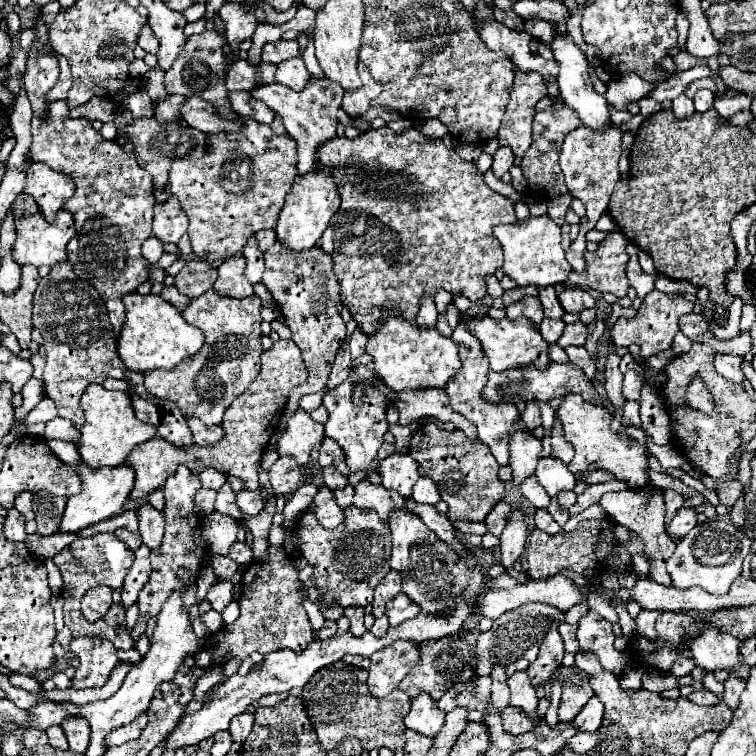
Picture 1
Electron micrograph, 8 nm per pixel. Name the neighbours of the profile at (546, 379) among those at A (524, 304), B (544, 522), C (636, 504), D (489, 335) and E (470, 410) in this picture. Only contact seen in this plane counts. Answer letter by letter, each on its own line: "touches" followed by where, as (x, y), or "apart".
A: apart
B: apart
C: apart
D: touches (521, 365)
E: touches (494, 402)

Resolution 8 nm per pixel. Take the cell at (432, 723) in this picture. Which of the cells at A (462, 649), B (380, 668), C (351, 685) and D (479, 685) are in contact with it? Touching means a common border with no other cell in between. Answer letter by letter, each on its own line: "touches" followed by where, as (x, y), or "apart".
A: touches (425, 692)
B: apart
C: touches (407, 714)
D: touches (440, 708)

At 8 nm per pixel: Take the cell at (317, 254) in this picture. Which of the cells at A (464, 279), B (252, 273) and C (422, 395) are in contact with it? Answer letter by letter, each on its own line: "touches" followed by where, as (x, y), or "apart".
A: touches (333, 272)
B: touches (264, 265)
C: apart

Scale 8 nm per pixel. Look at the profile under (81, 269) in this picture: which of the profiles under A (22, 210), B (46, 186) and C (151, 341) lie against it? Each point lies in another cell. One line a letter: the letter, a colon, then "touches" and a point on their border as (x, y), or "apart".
A: touches (70, 240)
B: touches (64, 174)
C: touches (124, 311)

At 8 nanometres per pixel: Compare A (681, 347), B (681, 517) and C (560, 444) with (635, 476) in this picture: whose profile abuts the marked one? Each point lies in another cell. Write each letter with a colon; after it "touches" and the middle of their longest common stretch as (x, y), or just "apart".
A: apart
B: apart
C: touches (567, 440)

